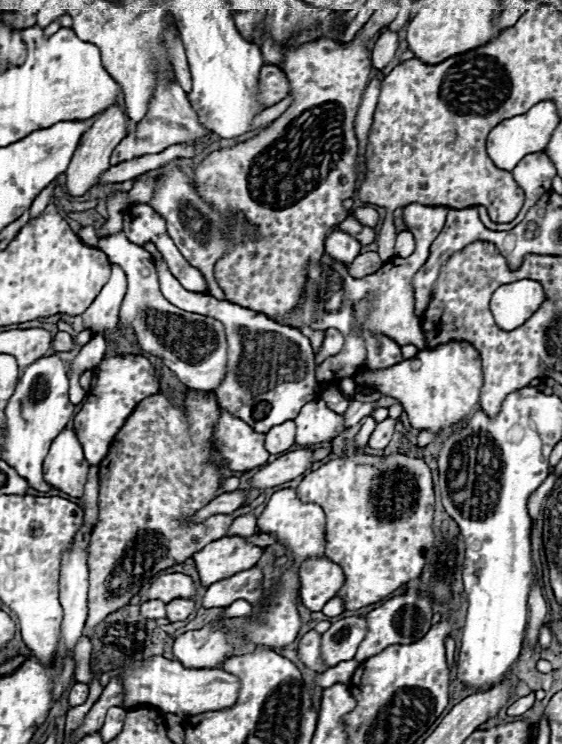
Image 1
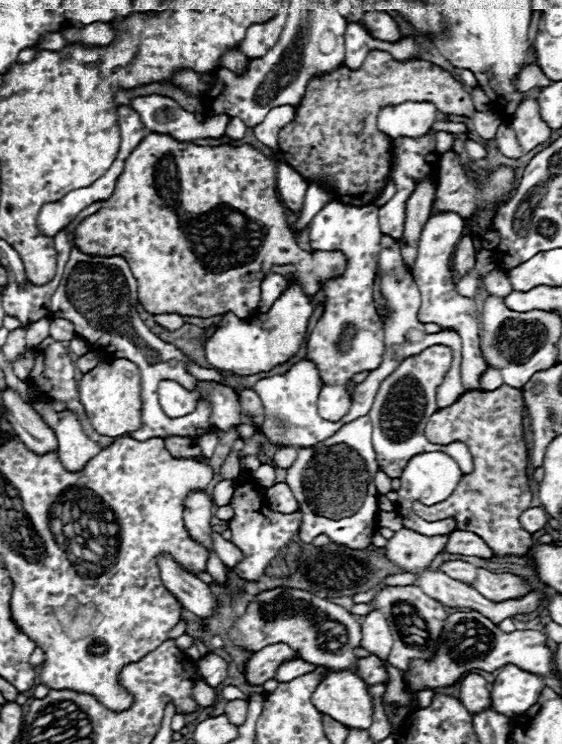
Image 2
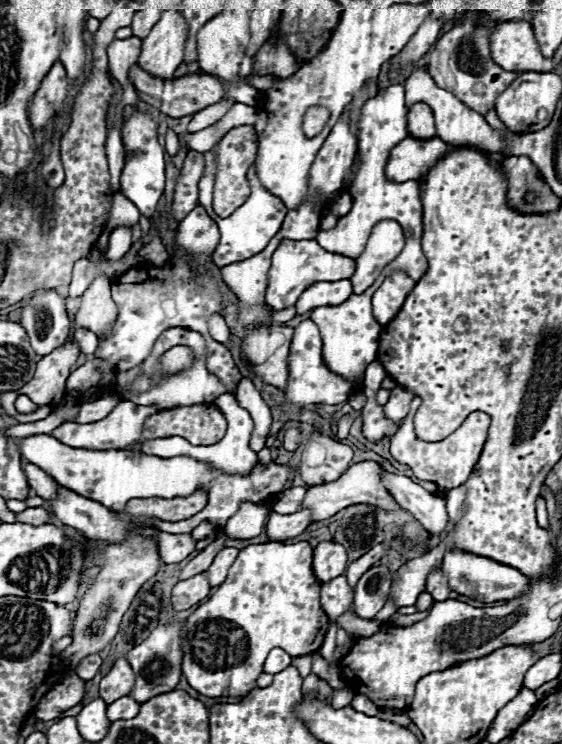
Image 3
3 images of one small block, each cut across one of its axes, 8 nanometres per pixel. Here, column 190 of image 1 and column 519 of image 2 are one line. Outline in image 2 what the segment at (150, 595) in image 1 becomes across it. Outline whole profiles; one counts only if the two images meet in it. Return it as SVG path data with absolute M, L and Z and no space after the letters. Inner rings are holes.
M476 568L476 580L472 582L472 586L488 600L492 602L504 602L504 600L514 600L514 598L522 598L528 588L524 584L522 578L514 576L514 574L496 574L490 572L486 568Z

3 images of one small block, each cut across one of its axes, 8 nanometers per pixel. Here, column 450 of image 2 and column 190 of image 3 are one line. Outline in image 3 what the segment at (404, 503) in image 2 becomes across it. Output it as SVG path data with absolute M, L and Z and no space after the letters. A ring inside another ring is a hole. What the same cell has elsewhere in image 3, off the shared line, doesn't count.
M52 434L26 436L16 446L22 458L26 458L30 464L36 464L44 472L48 472L58 484L118 512L126 506L130 498L190 496L198 488L206 488L208 506L196 516L192 516L192 520L174 522L174 524L150 520L150 524L162 532L192 532L202 520L210 520L216 530L222 530L228 518L234 516L234 512L238 510L240 502L250 500L250 502L262 504L264 500L280 494L288 480L288 468L284 464L274 464L274 462L270 462L268 466L256 464L250 476L228 476L228 474L208 468L204 462L198 462L186 456L158 458L158 456L146 456L146 454L136 456L134 452L122 452L122 450L98 452L98 450L70 448L62 444L58 438L54 438Z

